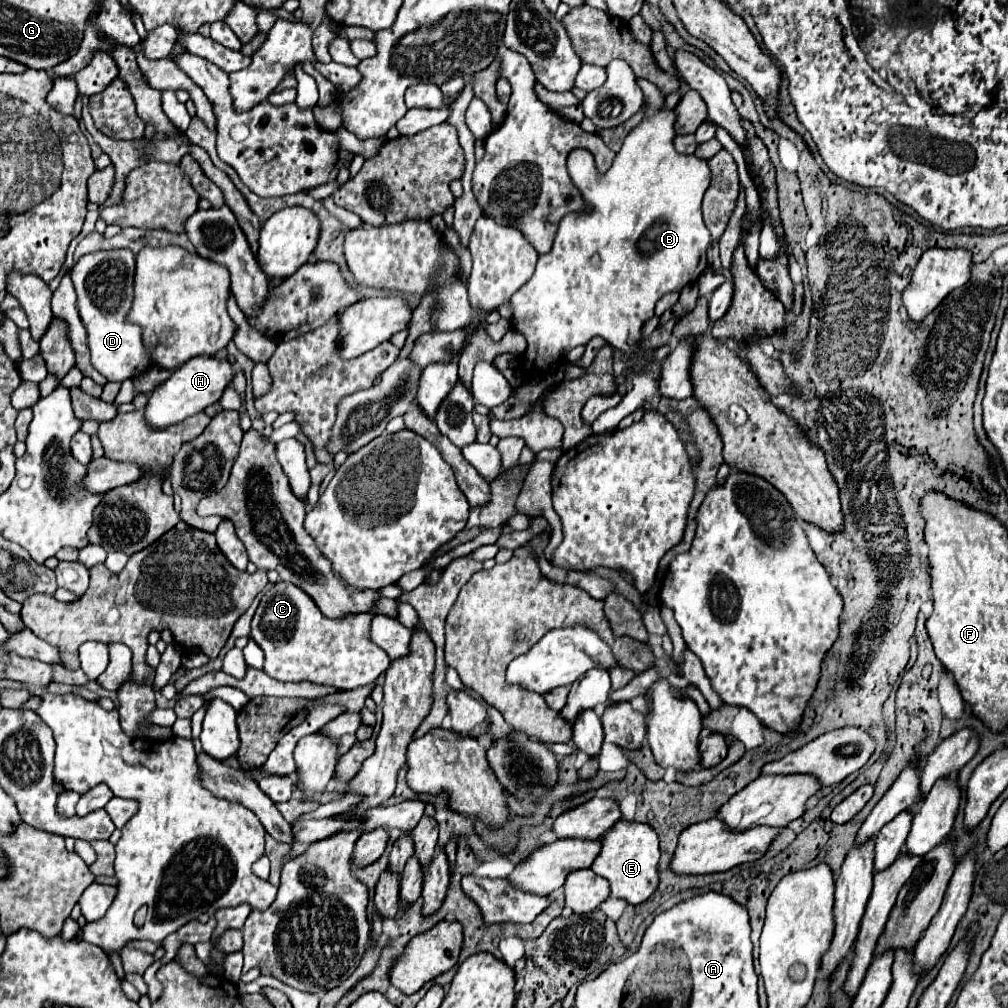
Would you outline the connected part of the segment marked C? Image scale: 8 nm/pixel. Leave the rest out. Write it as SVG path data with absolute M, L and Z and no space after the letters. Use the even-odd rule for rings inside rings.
M278 581L264 591L252 619L250 637L264 651L264 673L278 681L310 681L336 689L372 683L390 665L386 653L370 641L370 613L326 619L316 603L296 585Z

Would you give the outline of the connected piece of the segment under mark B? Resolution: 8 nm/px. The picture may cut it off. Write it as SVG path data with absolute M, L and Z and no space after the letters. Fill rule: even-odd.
M638 79L638 85L644 91L644 119L624 139L610 171L606 175L598 175L594 157L584 149L576 149L568 157L568 173L574 185L580 189L584 201L592 207L590 215L570 213L560 221L552 251L540 255L532 279L510 299L514 309L512 327L520 331L528 341L524 355L524 369L528 373L542 375L552 363L560 361L566 351L578 345L586 345L592 337L606 339L606 343L622 353L624 375L632 383L632 391L624 395L620 405L606 409L592 423L594 433L616 429L618 423L636 409L658 409L662 401L662 395L658 391L660 363L654 359L652 351L640 349L640 371L630 371L630 355L634 355L638 343L642 343L642 327L650 317L654 317L656 301L670 291L682 291L706 269L706 249L710 245L710 231L702 221L700 209L702 197L712 179L710 167L704 159L698 159L696 155L682 155L674 149L676 113L664 109L666 97L662 95L662 91L658 91L658 87L654 87L654 83ZM594 253L600 257L600 265L592 265L590 259Z

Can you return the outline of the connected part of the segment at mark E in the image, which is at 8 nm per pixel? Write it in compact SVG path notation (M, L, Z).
M618 821L614 829L602 839L602 851L592 865L596 875L602 875L610 883L610 895L624 899L630 905L640 905L650 899L658 887L658 861L660 861L660 839L650 825Z

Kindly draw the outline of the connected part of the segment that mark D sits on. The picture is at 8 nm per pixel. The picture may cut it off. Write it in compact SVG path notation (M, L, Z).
M130 249L96 251L80 257L70 273L78 295L78 313L88 333L92 365L108 381L136 379L152 365L140 335L142 329L126 319L134 301L134 263Z

